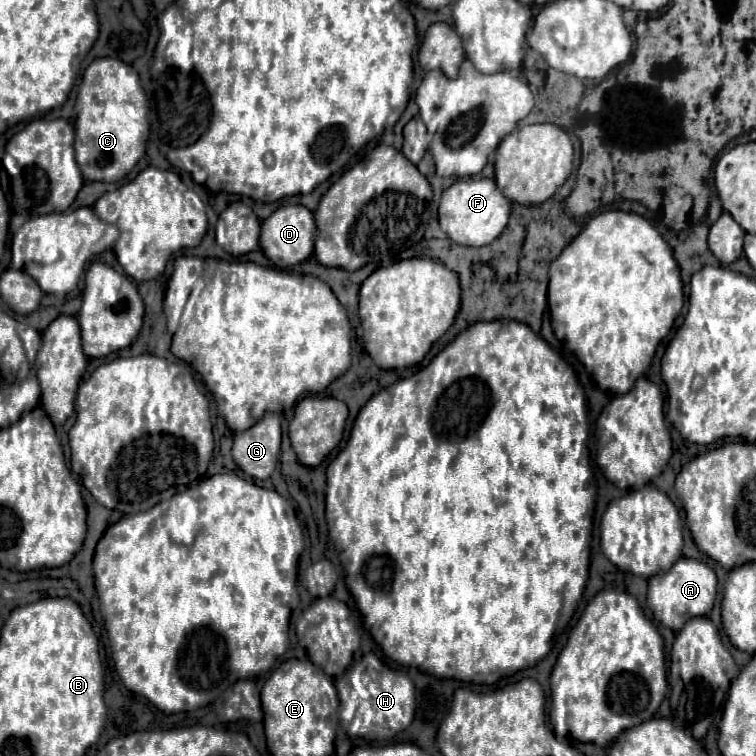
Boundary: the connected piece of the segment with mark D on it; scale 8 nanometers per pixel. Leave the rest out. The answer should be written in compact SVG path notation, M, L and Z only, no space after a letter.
M285 205L279 207L269 219L261 225L261 249L277 267L291 267L303 263L313 255L313 245L317 237L317 225L313 213L303 205Z

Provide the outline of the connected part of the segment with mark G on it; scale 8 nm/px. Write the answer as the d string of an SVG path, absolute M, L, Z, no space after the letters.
M267 413L251 429L235 435L233 459L243 473L255 479L269 479L277 467L281 449L281 419Z

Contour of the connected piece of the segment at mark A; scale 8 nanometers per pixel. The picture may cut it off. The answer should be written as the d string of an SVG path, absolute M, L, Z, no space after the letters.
M681 557L667 573L657 573L649 579L647 605L653 611L657 623L673 629L675 633L693 617L703 617L711 613L717 597L717 577L711 567L695 559Z

